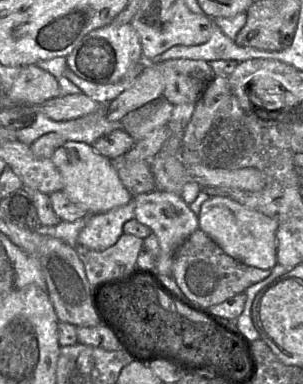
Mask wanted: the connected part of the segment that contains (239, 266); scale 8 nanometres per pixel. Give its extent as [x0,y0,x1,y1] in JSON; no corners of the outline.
[172,228,270,308]

